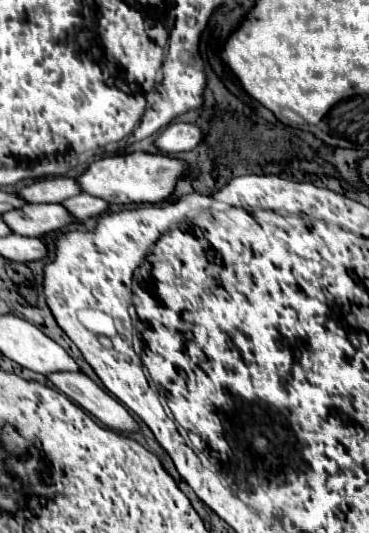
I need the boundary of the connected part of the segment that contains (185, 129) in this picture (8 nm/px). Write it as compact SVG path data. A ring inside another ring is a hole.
M176 123L168 125L164 133L156 137L156 145L160 153L182 153L182 151L192 151L198 145L202 145L206 139L206 131L200 129L194 123Z

